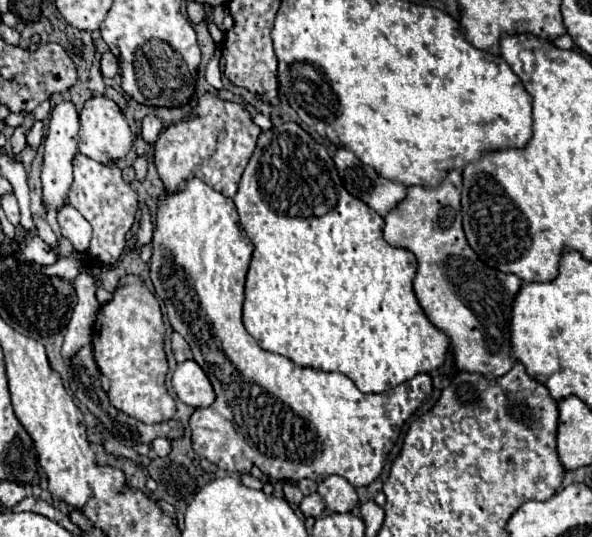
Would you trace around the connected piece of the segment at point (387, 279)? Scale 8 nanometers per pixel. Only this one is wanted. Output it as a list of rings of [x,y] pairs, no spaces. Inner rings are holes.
[[[282,123],[278,127],[272,127],[272,129],[260,133],[256,149],[244,169],[242,179],[240,179],[238,193],[234,195],[234,203],[236,203],[238,215],[240,215],[240,225],[246,231],[246,235],[250,237],[250,241],[254,243],[254,253],[252,253],[250,269],[246,275],[244,325],[264,351],[284,355],[298,367],[312,367],[312,369],[326,371],[326,373],[340,371],[340,373],[348,375],[362,393],[384,393],[384,391],[398,387],[400,383],[412,379],[418,373],[430,373],[430,371],[438,369],[444,363],[444,355],[446,355],[450,343],[448,343],[448,337],[428,321],[428,317],[424,315],[424,311],[414,295],[412,281],[416,275],[416,257],[410,251],[390,247],[384,241],[382,217],[372,207],[368,207],[364,201],[352,197],[344,189],[340,177],[334,171],[336,171],[336,165],[334,165],[330,153],[326,151],[326,147],[316,143],[300,125]]]

